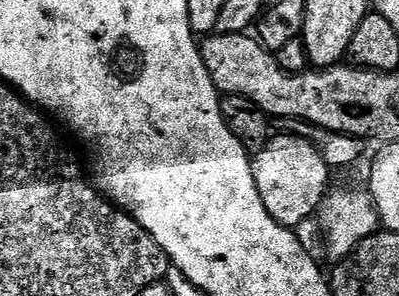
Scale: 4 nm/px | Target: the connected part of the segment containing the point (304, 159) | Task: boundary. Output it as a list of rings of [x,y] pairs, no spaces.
[[[275,134],[263,145],[258,156],[254,161],[255,181],[259,183],[267,209],[274,214],[280,224],[296,226],[295,224],[309,219],[311,215],[314,217],[320,211],[320,204],[329,188],[329,165],[314,144],[310,144],[298,134]]]

